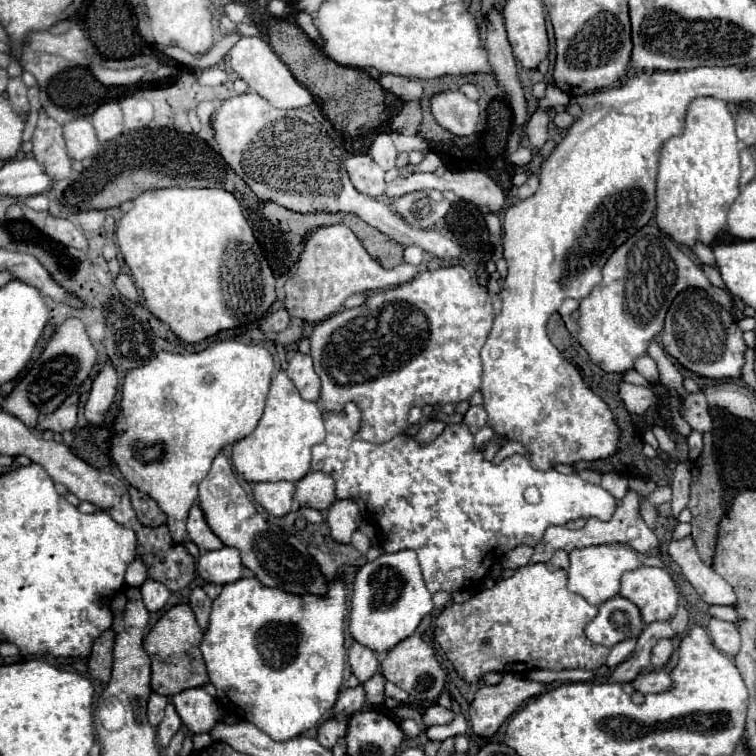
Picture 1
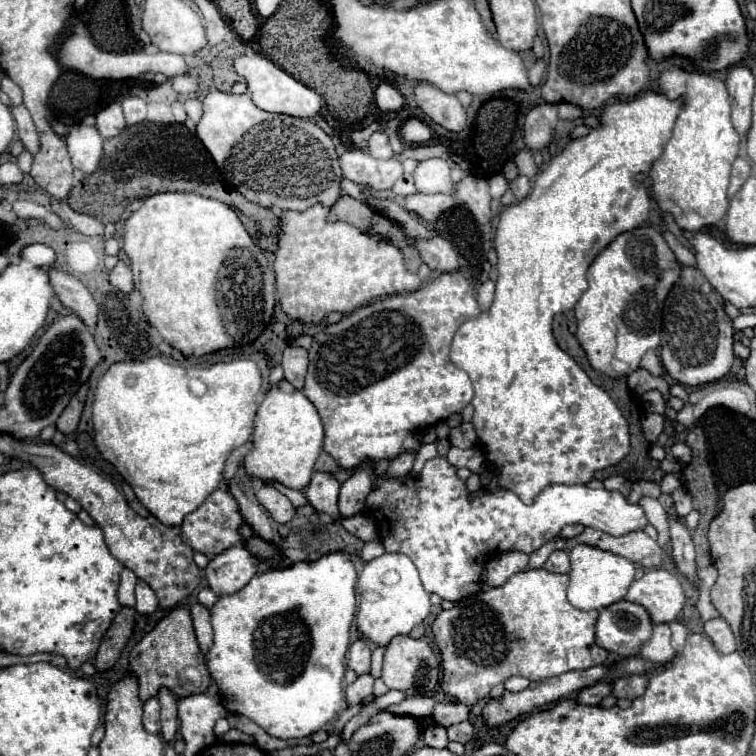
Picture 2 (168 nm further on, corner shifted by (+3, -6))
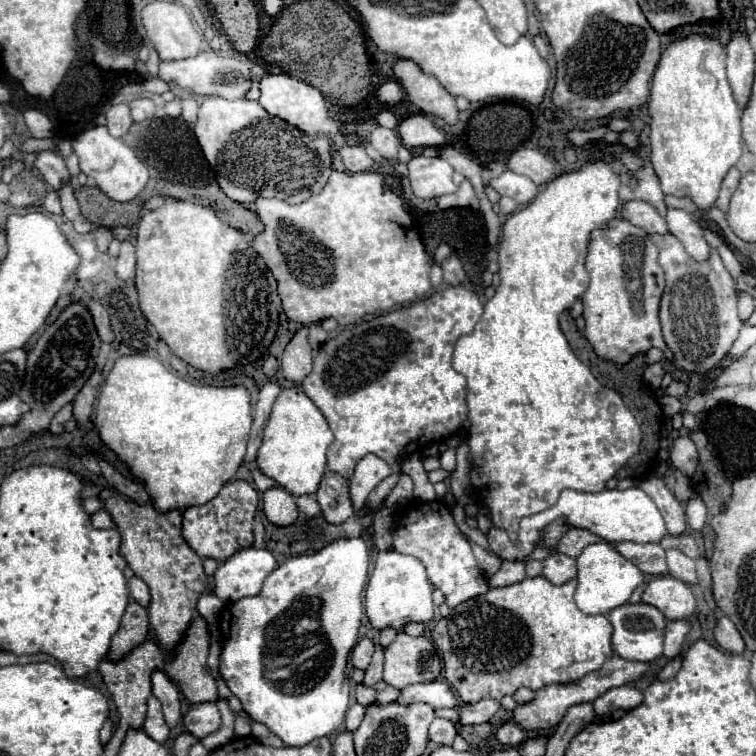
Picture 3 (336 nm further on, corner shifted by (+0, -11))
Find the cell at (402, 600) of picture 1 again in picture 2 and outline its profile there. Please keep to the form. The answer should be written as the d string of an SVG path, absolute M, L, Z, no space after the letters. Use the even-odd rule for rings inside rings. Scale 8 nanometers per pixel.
M384 553L382 557L368 561L356 583L356 599L360 601L358 613L356 613L356 627L358 627L360 637L364 637L376 645L382 645L382 647L386 647L390 643L390 639L394 639L398 635L408 635L410 629L414 625L422 623L430 613L430 595L424 591L414 563L402 553Z

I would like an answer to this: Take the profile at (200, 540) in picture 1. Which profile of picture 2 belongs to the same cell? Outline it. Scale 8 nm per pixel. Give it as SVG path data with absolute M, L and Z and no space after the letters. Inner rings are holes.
M216 489L214 493L210 493L210 497L192 513L188 513L182 521L182 539L194 549L200 551L204 555L218 555L234 545L242 543L242 537L238 535L238 527L242 523L242 515L238 511L238 503L236 499L224 491L224 489Z

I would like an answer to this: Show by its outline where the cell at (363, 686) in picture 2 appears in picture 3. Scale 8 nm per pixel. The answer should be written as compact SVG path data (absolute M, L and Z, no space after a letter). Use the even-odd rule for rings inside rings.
M375 644L375 654L369 668L365 670L365 680L363 680L367 686L375 686L383 678L383 652L385 650L379 644Z

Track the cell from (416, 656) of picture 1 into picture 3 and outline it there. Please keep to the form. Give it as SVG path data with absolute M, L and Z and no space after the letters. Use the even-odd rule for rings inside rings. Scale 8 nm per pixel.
M399 632L385 650L383 680L399 690L409 684L437 680L439 674L441 662L437 650L425 636L415 638Z

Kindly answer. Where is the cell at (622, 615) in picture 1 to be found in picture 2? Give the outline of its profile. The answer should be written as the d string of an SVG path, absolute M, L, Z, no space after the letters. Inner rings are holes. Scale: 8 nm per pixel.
M628 601L612 603L600 611L600 617L596 621L596 643L608 653L614 651L624 657L636 655L640 645L646 643L650 635L652 635L652 621L648 617L648 611L636 603L628 603Z

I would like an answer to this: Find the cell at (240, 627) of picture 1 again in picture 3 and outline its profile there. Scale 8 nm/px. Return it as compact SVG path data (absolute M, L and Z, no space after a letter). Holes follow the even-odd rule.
M363 536L339 538L313 556L293 556L275 568L257 596L233 602L221 614L225 646L219 672L229 690L241 700L253 720L263 722L285 746L305 746L315 738L329 736L345 720L351 700L347 672L349 652L357 644L363 616L363 588L367 584L371 544Z

